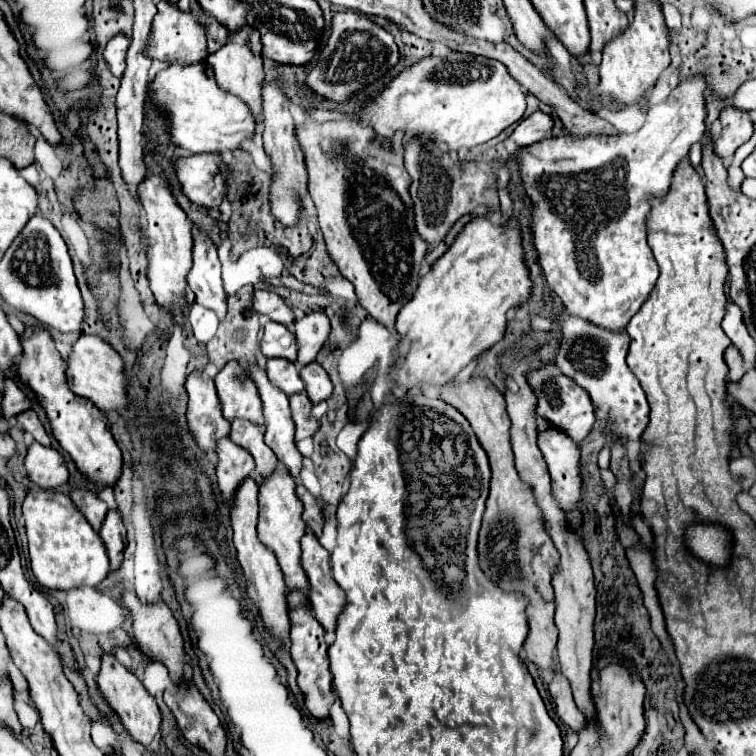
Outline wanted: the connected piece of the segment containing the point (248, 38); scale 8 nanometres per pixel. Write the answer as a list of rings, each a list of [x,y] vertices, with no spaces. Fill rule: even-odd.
[[[245,25],[245,29],[237,29],[237,33],[229,33],[229,41],[215,53],[207,57],[207,63],[215,71],[217,85],[237,97],[241,97],[257,121],[261,119],[261,83],[263,83],[263,57],[261,57],[261,41],[257,29],[253,25]]]

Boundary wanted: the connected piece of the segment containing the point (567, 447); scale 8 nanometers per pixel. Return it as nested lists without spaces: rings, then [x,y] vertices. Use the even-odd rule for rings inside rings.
[[[547,429],[543,433],[539,433],[539,449],[547,461],[547,467],[549,467],[549,473],[551,473],[551,495],[553,499],[561,505],[561,509],[567,509],[567,511],[573,511],[571,515],[571,527],[575,531],[581,531],[581,525],[583,525],[583,517],[577,509],[579,501],[581,501],[581,489],[583,489],[583,477],[581,477],[581,469],[579,469],[579,457],[581,457],[581,451],[579,451],[579,445],[573,443],[571,437],[567,437],[565,433],[557,431],[557,429]]]

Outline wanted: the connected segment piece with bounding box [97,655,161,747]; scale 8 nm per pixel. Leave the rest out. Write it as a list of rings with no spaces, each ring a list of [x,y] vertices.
[[[103,655],[101,657],[101,671],[97,675],[97,685],[103,697],[109,701],[113,711],[121,717],[125,729],[129,735],[141,743],[141,745],[151,745],[153,737],[159,733],[159,723],[161,723],[161,713],[155,703],[155,697],[147,693],[143,683],[137,679],[133,671],[129,671],[125,665],[121,665],[113,655]]]

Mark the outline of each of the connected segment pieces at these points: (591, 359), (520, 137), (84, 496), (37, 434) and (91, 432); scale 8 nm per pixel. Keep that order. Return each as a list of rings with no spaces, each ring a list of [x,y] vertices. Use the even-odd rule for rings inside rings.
[[[565,315],[559,319],[559,329],[561,329],[561,341],[559,341],[559,353],[555,359],[557,367],[567,377],[575,379],[575,383],[579,383],[589,391],[597,415],[603,411],[615,435],[633,443],[639,441],[641,433],[648,425],[650,408],[637,377],[629,373],[629,367],[625,363],[627,349],[629,349],[627,333],[603,331],[603,329],[597,329],[595,325],[589,325],[589,321],[583,321],[571,315]]]
[[[533,113],[525,119],[521,119],[521,123],[515,127],[515,131],[511,133],[511,141],[519,147],[527,147],[533,145],[537,141],[543,139],[543,135],[553,127],[553,117],[547,113]]]
[[[73,487],[71,489],[71,499],[77,505],[77,509],[85,515],[85,519],[91,523],[91,527],[95,531],[99,531],[99,527],[105,519],[105,513],[107,513],[107,503],[101,501],[97,497],[97,493],[87,489],[87,487]]]
[[[29,409],[27,413],[17,415],[17,421],[21,423],[21,427],[23,427],[27,433],[31,433],[31,435],[35,437],[37,443],[41,443],[41,445],[45,445],[45,447],[51,445],[49,435],[45,433],[45,427],[41,425],[41,421],[39,421],[39,417],[37,417],[37,413],[35,413],[33,409]]]
[[[25,327],[21,333],[21,345],[23,353],[17,359],[17,373],[25,385],[29,385],[41,407],[45,409],[53,437],[59,441],[59,445],[71,455],[75,461],[77,469],[87,475],[91,481],[103,483],[103,485],[113,485],[121,473],[121,449],[117,447],[107,417],[101,409],[97,409],[89,399],[83,399],[75,393],[71,393],[67,379],[65,379],[65,369],[67,363],[63,361],[61,353],[57,351],[53,337],[49,329],[45,327]]]

